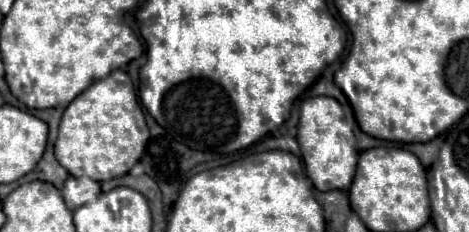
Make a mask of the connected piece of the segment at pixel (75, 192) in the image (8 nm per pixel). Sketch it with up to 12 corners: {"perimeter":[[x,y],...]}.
{"perimeter":[[69,176],[61,194],[67,208],[95,202],[99,182]]}

